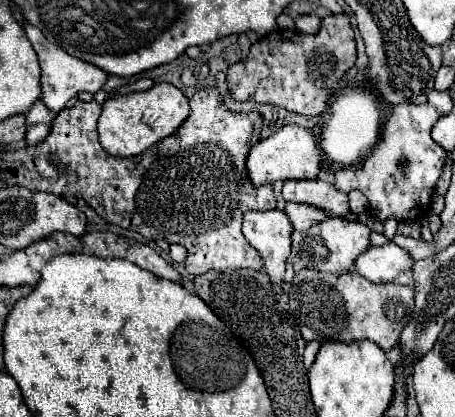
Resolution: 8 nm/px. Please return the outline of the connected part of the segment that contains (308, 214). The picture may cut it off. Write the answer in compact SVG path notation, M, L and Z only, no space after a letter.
M288 202L284 212L288 214L288 218L292 220L294 230L308 230L310 226L322 222L324 218L328 218L330 214L326 210L320 210L316 206L304 206L304 204L296 204L296 202Z

